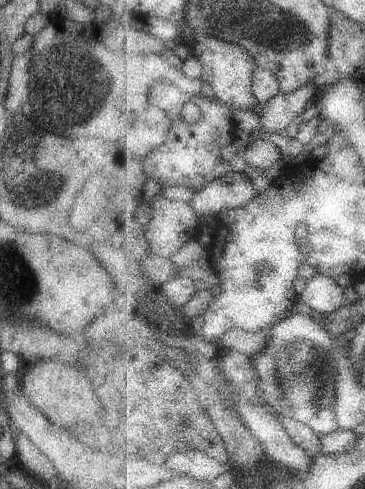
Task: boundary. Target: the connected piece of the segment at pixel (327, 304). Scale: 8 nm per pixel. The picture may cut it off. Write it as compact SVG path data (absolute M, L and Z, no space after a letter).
M319 274L312 277L314 290L305 282L305 289L301 291L300 299L312 310L327 315L337 311L345 302L343 288L338 285L333 277Z

